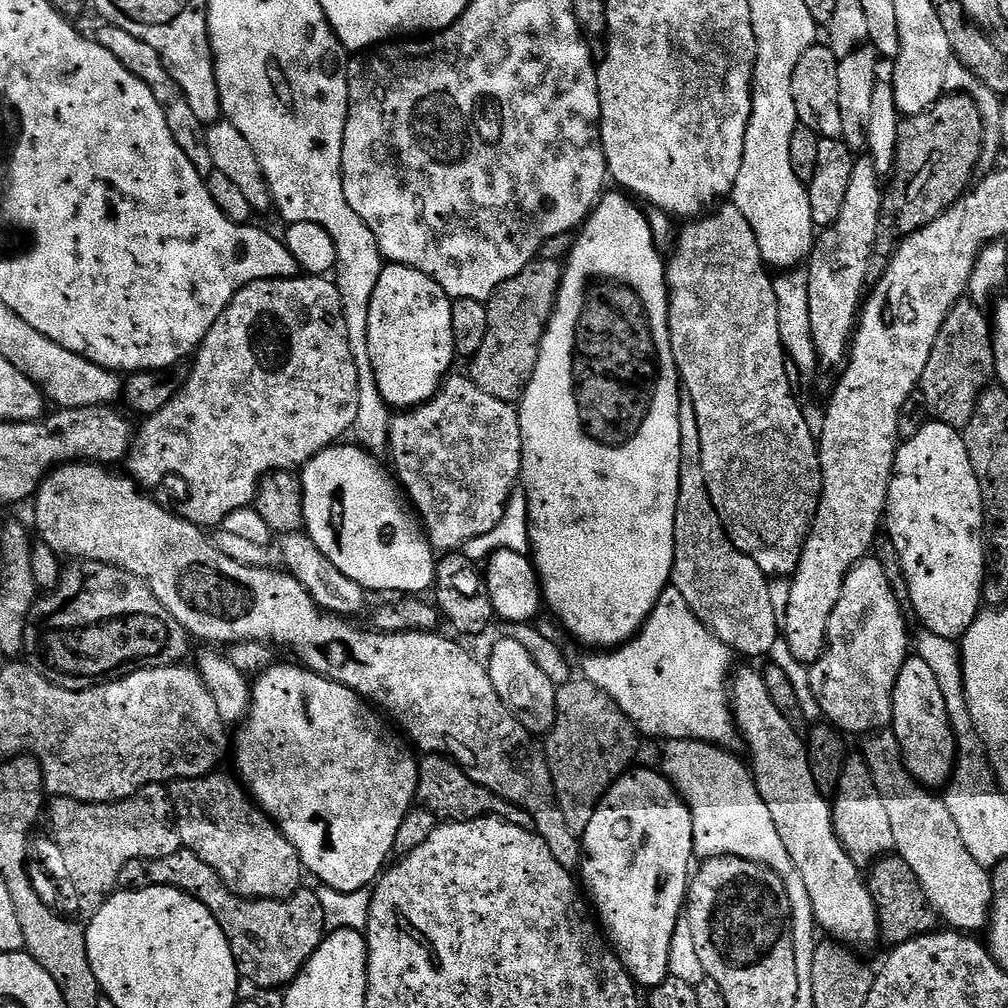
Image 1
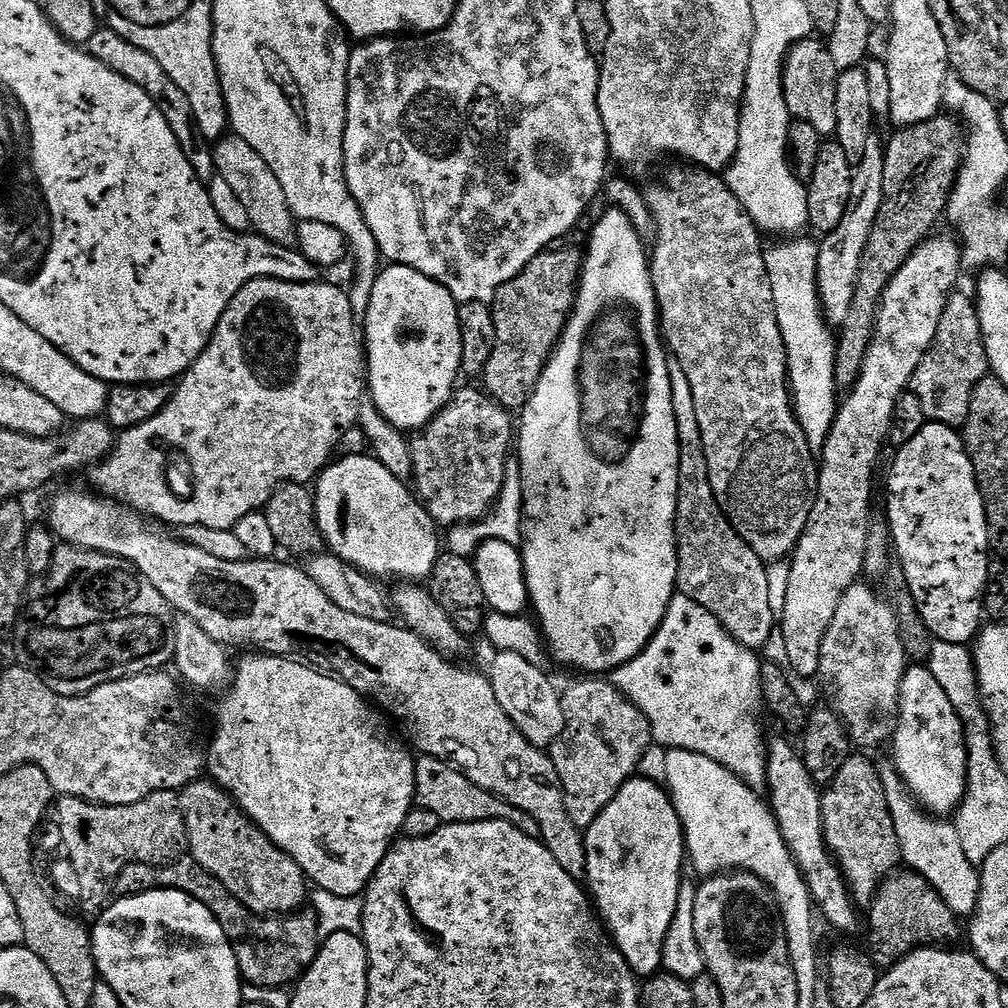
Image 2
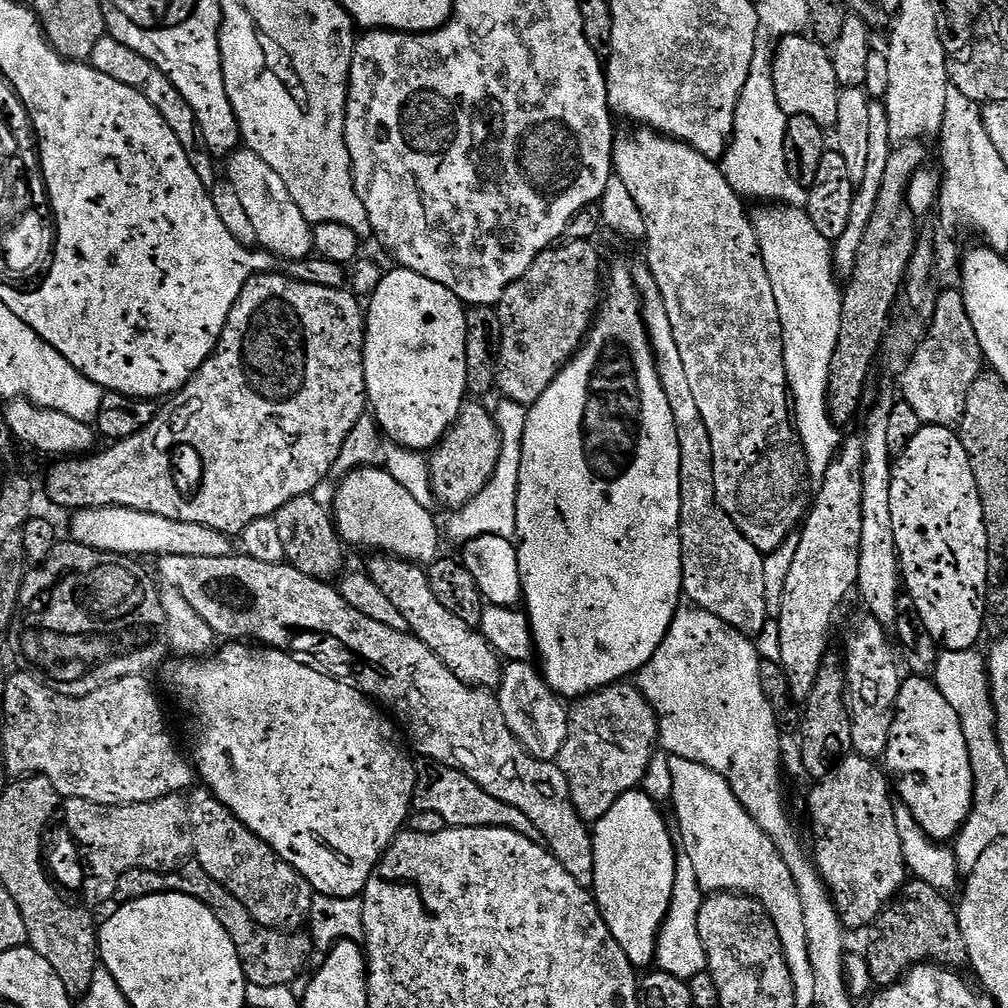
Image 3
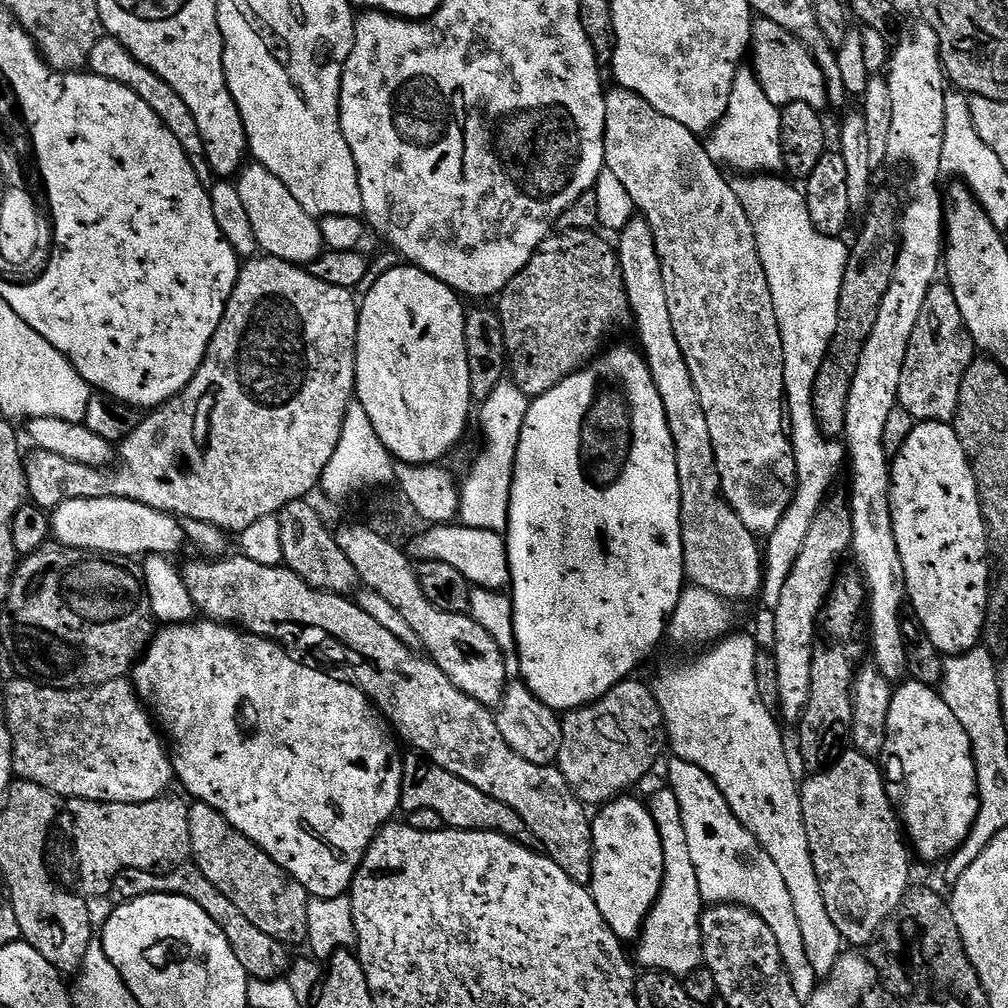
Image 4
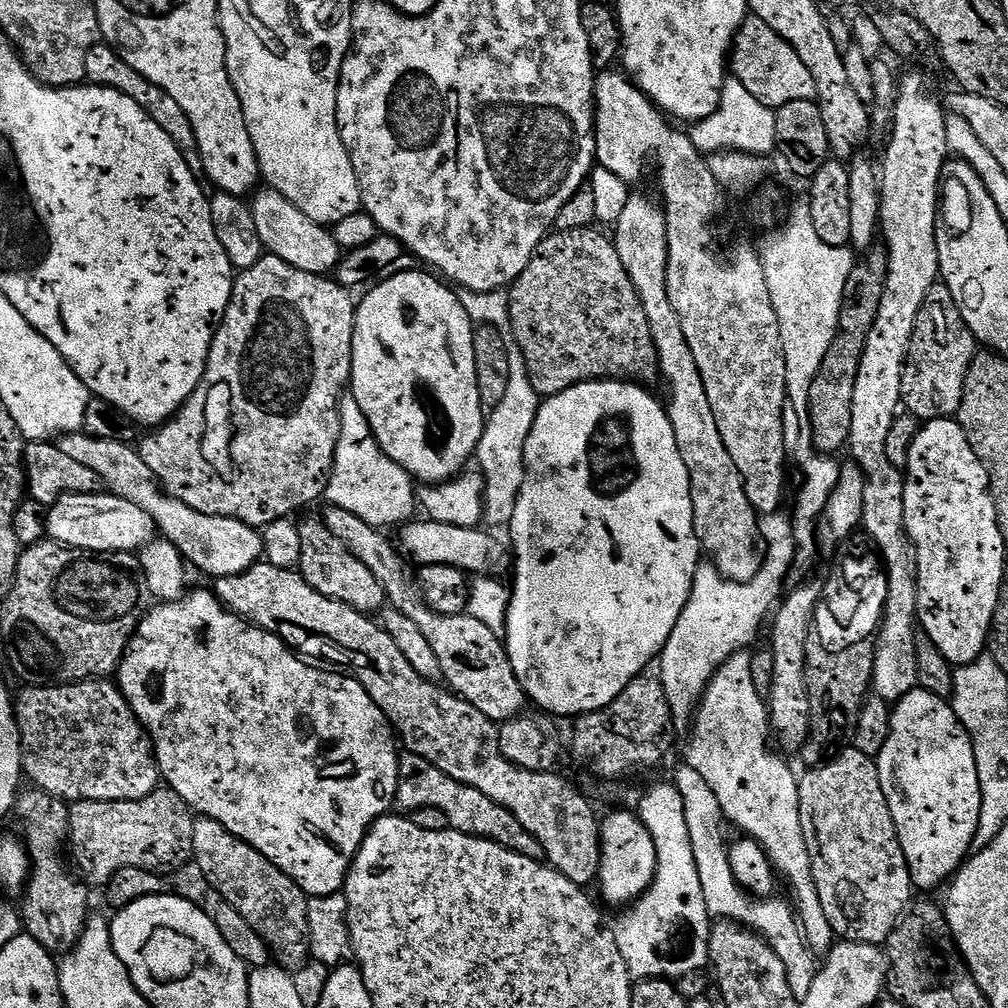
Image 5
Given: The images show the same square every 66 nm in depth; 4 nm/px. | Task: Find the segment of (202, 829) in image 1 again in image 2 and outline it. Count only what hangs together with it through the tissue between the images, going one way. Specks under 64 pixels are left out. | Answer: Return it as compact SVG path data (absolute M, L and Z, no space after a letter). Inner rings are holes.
M201 778L179 789L178 795L184 811L188 831L187 851L191 859L196 860L202 870L214 874L214 878L218 878L218 882L222 882L222 886L226 886L226 890L230 890L230 894L242 902L242 906L259 916L286 916L305 907L310 895L310 881L298 862L294 862L290 854L283 852L245 812L240 811L235 800L219 784Z

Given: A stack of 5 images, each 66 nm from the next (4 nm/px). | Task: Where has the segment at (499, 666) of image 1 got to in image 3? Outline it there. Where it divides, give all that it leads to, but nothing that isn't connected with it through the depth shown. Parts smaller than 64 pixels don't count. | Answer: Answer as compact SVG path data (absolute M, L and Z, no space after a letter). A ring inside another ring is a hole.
M509 661L499 675L496 697L500 715L511 733L522 742L523 748L534 758L555 761L560 755L568 733L568 712L561 705L561 699L545 683L543 675L531 663Z

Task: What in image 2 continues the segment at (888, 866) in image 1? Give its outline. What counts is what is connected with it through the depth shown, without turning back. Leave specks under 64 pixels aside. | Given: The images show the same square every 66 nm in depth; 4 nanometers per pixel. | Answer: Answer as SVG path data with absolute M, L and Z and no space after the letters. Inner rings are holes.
M911 870L893 872L872 897L867 912L866 951L872 957L873 964L880 970L891 968L898 963L900 957L909 956L915 948L947 945L962 932L962 928L956 925L959 924L958 918L950 910L950 906L942 902L942 898L930 886L930 882L926 882L926 878Z

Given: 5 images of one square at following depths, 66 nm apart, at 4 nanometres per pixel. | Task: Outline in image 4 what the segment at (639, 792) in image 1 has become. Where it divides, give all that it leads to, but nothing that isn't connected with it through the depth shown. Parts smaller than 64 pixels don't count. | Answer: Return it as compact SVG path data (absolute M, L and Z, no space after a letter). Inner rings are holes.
M624 794L608 801L599 809L592 821L592 883L590 891L598 906L598 914L606 926L621 942L635 941L639 937L644 919L660 897L660 888L664 884L664 847L658 834L658 826L652 817L651 807L640 800L631 800L631 795Z

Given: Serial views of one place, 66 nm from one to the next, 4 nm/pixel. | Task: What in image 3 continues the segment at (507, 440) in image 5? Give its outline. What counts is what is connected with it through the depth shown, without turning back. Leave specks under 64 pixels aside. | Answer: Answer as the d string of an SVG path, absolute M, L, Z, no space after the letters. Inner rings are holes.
M501 399L500 409L495 409L494 419L501 437L509 436L512 444L505 443L498 453L494 471L488 483L480 489L479 494L470 503L463 505L451 513L448 520L446 536L459 542L467 542L478 536L497 536L512 540L516 534L516 490L520 477L520 445L516 443L524 434L526 412L521 405L512 400Z

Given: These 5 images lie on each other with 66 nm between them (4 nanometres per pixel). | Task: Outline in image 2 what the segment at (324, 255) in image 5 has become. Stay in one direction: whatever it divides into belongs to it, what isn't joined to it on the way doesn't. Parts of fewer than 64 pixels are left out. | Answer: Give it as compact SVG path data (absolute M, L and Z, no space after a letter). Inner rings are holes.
M235 134L221 136L219 140L215 141L211 153L217 176L226 178L226 182L232 187L234 194L238 194L238 199L250 214L250 222L255 235L264 236L275 244L291 245L298 221L286 202L286 194L282 194L282 182L278 182L274 170L270 170L270 166L266 166L266 158L262 158L262 154L258 154L258 150L254 150L254 146L250 146L250 142L246 142L246 138Z

